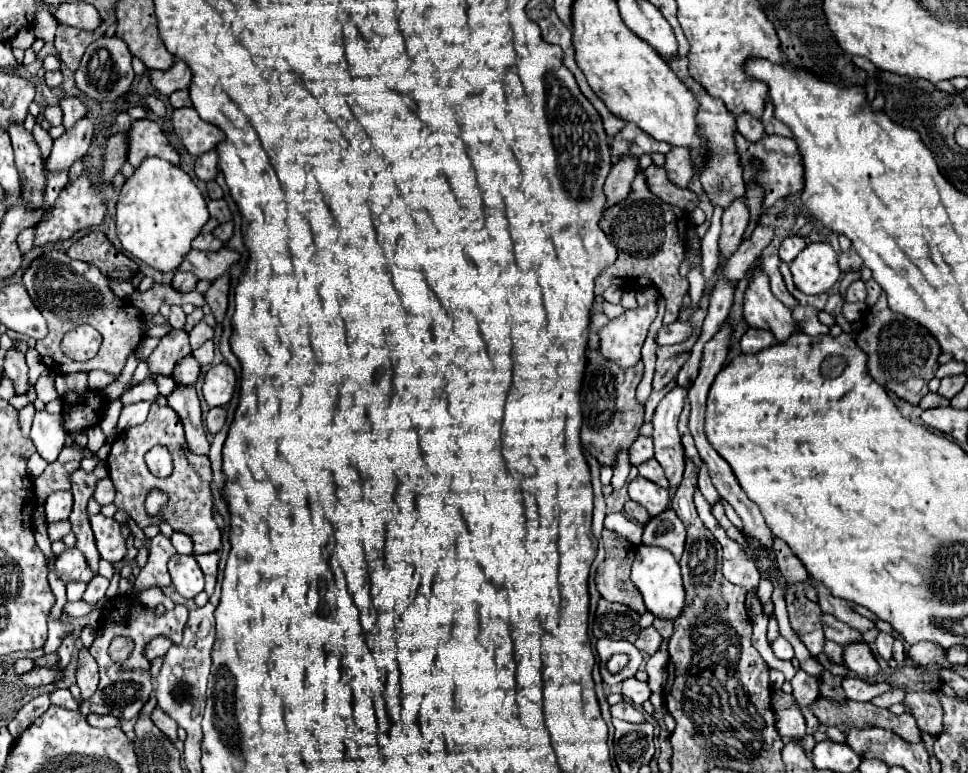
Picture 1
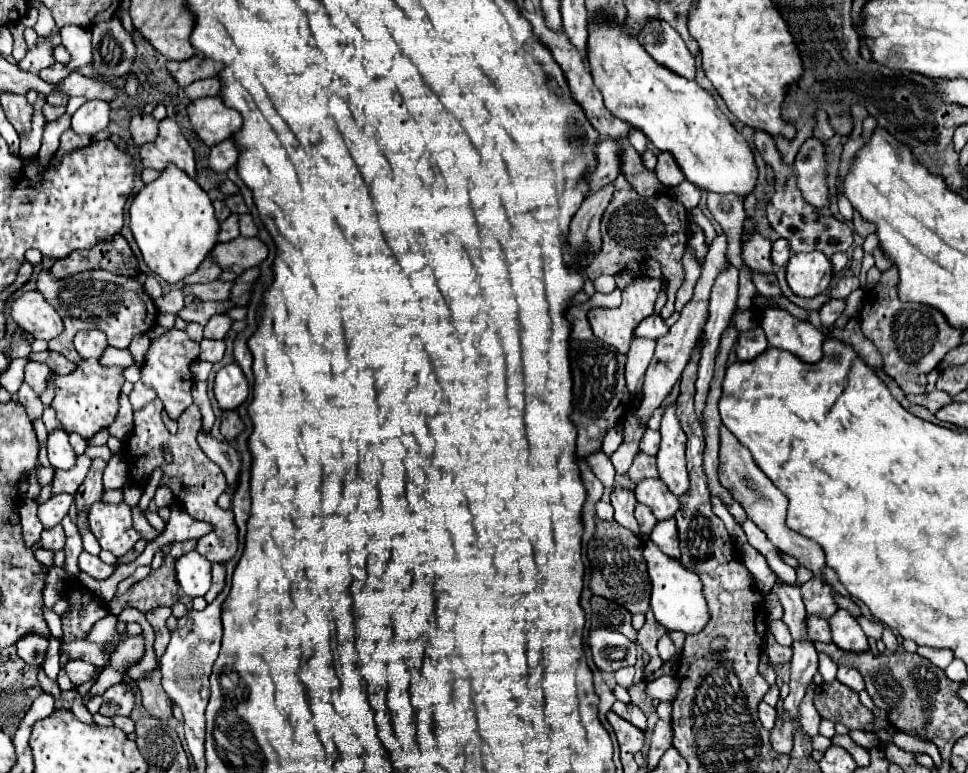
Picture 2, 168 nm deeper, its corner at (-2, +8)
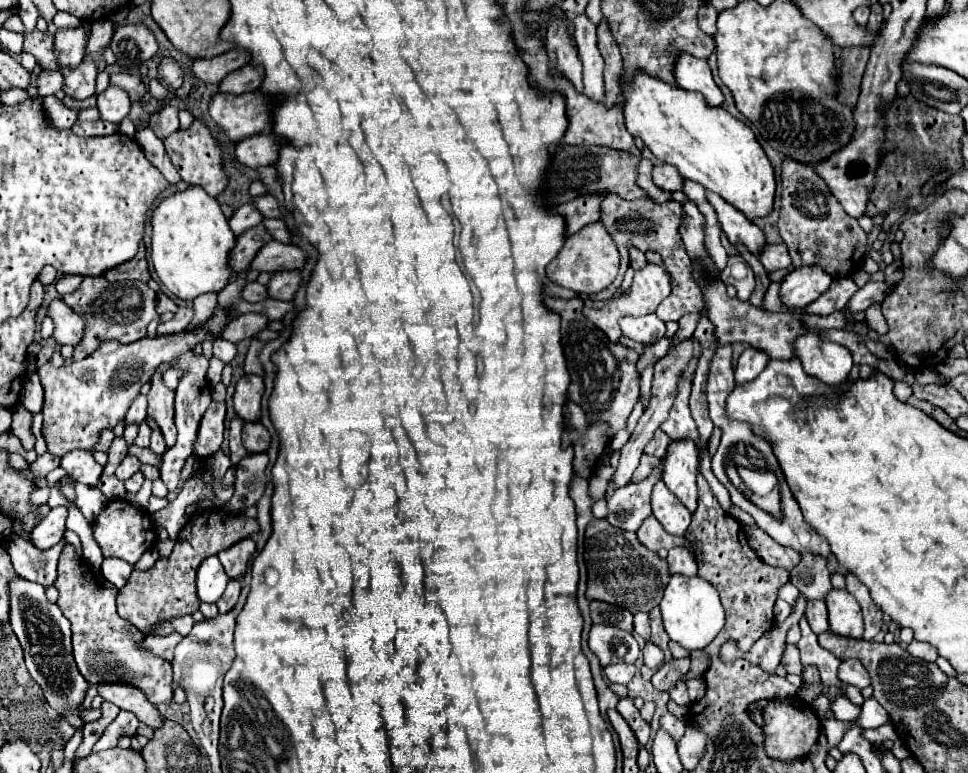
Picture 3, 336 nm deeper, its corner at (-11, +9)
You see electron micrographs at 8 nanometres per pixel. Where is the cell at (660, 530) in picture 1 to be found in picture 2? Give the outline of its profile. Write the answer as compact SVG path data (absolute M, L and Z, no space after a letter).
M670 517L666 521L658 521L650 533L650 539L668 555L674 559L680 559L680 547L678 547L678 527L676 519Z

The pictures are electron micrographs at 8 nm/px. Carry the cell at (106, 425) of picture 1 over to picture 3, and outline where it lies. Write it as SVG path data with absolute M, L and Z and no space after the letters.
M139 394L129 410L127 410L127 416L125 416L125 424L133 424L133 422L143 422L145 420L145 414L147 414L147 398L143 394Z

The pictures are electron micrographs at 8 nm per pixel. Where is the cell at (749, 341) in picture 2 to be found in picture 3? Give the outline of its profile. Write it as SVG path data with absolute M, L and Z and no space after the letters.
M747 348L737 362L737 370L735 370L735 384L745 384L755 380L755 376L759 376L767 364L767 356L765 352L759 352L755 348Z

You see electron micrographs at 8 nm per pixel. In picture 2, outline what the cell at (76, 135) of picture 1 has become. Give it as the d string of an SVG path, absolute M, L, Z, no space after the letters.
M86 101L74 115L72 115L72 131L78 135L98 133L106 129L110 121L110 105L106 101Z

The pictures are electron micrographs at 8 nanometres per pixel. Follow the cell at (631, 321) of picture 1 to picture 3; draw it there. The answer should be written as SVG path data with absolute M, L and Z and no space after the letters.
M647 264L645 268L637 270L635 272L635 278L633 278L633 284L629 288L627 294L621 294L617 298L613 298L611 302L607 302L603 308L583 308L583 314L587 316L587 320L591 320L597 328L601 328L607 338L611 342L617 342L621 338L621 330L619 330L619 324L617 320L623 318L623 316L645 316L649 312L655 312L657 306L671 294L671 284L669 284L669 276L667 272L663 272L661 266L657 264Z

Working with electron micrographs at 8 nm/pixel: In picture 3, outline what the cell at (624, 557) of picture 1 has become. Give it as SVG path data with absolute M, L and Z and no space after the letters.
M591 520L585 530L585 566L587 566L587 600L601 600L607 604L615 604L627 608L629 612L649 612L661 602L663 590L669 584L669 570L667 560L659 558L657 552L647 550L635 532L625 532L613 528L607 520Z

